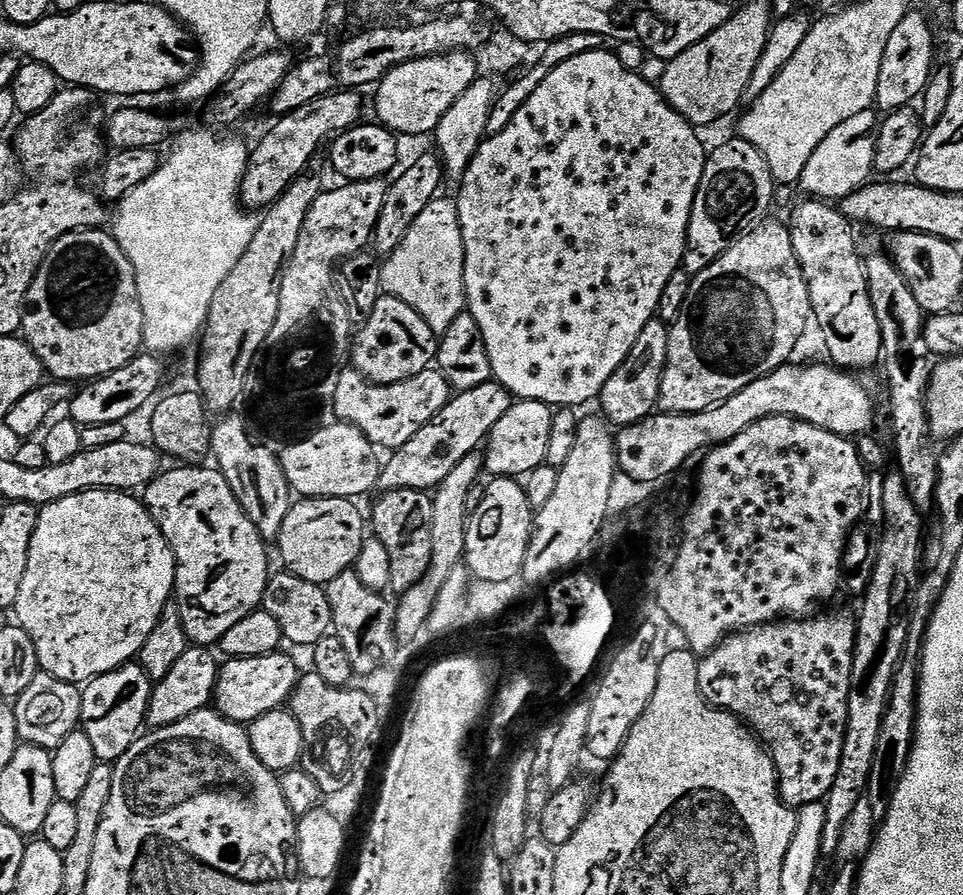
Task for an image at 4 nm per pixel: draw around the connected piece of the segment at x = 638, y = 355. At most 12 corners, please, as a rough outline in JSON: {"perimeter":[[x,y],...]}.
{"perimeter":[[669,325],[642,326],[598,397],[609,425],[657,411]]}

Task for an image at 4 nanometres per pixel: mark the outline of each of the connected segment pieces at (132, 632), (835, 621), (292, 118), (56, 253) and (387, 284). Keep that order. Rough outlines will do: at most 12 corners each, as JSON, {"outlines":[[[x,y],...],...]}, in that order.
{"outlines":[[[135,495],[39,509],[15,623],[77,686],[135,661],[176,559]],[[781,618],[697,663],[793,810],[827,797],[856,621]],[[356,90],[298,106],[254,144],[240,202],[264,210],[320,140],[361,119]],[[111,231],[48,245],[20,313],[56,382],[145,347],[134,266]],[[455,199],[431,200],[383,261],[387,295],[434,333],[465,311]]]}

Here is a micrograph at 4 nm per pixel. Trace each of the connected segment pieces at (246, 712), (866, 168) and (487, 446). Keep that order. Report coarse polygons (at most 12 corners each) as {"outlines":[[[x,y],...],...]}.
{"outlines":[[[284,650],[225,659],[215,711],[248,726],[284,708],[296,664]],[[878,116],[846,118],[810,154],[799,187],[838,202],[869,183]],[[517,399],[482,448],[492,478],[523,478],[548,458],[553,409]]]}

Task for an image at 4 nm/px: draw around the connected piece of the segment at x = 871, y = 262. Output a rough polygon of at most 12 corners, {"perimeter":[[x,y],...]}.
{"perimeter":[[884,253],[863,261],[896,405],[898,471],[921,514],[936,503],[916,364],[926,313]]}

